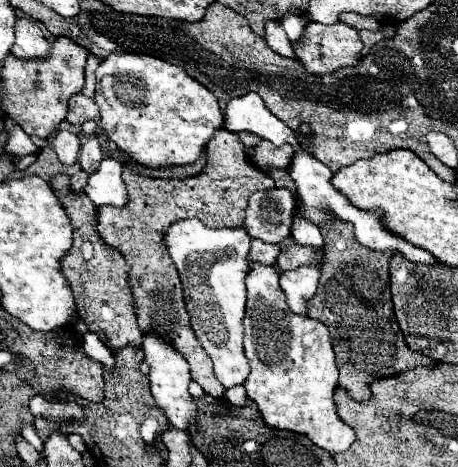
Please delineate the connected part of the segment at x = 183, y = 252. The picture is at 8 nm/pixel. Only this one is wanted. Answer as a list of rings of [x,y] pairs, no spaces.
[[[181,219],[165,231],[165,247],[175,261],[183,285],[183,299],[193,331],[215,365],[215,375],[225,389],[243,385],[249,375],[249,361],[243,353],[245,275],[251,237],[239,229],[207,229],[199,219]]]

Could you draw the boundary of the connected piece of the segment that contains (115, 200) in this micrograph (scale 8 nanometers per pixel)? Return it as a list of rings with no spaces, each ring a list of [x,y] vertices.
[[[105,157],[101,161],[101,167],[95,175],[89,177],[89,197],[91,201],[101,207],[101,205],[113,205],[113,207],[123,207],[127,201],[127,189],[121,179],[121,163]]]

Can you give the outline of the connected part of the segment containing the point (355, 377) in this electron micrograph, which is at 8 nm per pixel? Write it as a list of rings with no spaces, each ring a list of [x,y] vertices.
[[[329,221],[327,225],[321,225],[319,229],[321,229],[321,235],[325,237],[323,263],[321,263],[319,289],[309,301],[309,317],[321,321],[329,329],[331,343],[337,355],[339,385],[349,391],[349,397],[355,401],[369,401],[371,381],[381,379],[381,377],[393,377],[419,365],[435,367],[437,365],[435,359],[429,359],[407,347],[405,337],[393,315],[393,303],[391,303],[391,293],[389,293],[389,259],[393,257],[393,253],[373,251],[373,249],[367,249],[365,245],[359,245],[359,241],[355,241],[353,225],[345,221]]]

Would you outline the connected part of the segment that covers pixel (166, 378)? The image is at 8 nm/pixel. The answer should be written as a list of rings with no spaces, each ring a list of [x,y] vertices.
[[[147,333],[143,335],[143,359],[149,363],[149,381],[151,381],[151,393],[159,405],[159,409],[165,413],[165,417],[169,419],[169,423],[177,429],[189,429],[191,421],[195,419],[195,403],[193,397],[189,395],[187,387],[191,383],[191,375],[189,375],[189,363],[187,359],[183,359],[183,355],[173,347],[167,345],[157,333]]]

